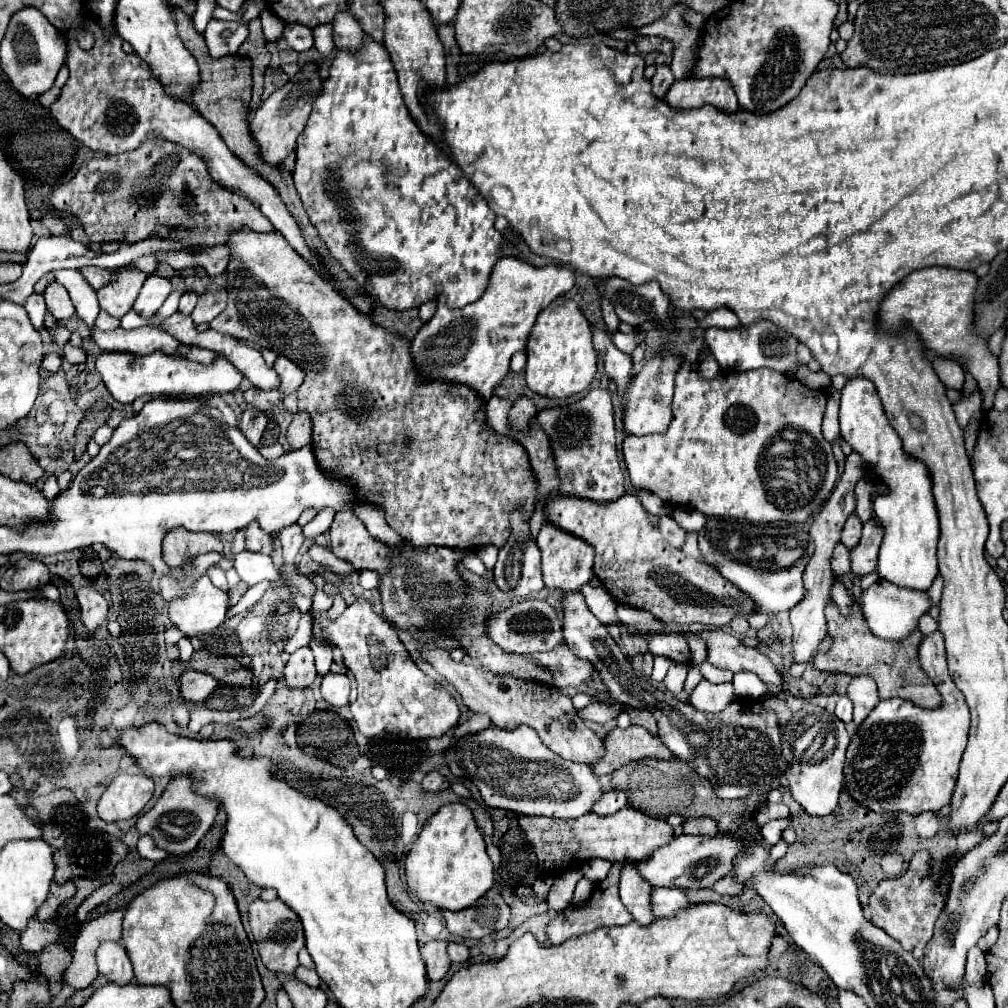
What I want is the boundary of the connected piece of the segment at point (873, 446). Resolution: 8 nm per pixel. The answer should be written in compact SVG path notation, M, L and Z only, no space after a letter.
M855 377L847 381L841 391L839 423L843 439L863 457L871 473L881 477L881 483L887 487L887 493L877 495L873 501L873 513L885 531L879 547L879 577L897 587L927 591L937 577L939 541L939 521L937 507L933 505L933 481L929 481L929 469L925 469L921 461L905 457L901 439L889 424L875 386L869 379Z

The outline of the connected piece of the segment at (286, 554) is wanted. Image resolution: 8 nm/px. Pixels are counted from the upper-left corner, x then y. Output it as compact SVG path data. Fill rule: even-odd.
M295 523L295 525L289 525L287 529L281 529L281 533L277 533L277 539L281 541L283 545L283 559L291 559L295 561L295 555L303 543L303 535L301 535L301 527Z

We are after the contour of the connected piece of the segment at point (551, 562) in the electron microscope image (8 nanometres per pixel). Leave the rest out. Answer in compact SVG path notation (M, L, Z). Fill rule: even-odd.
M543 521L543 527L537 535L537 545L541 549L541 567L543 567L543 579L545 579L545 585L549 589L561 589L561 591L579 591L581 585L585 581L589 581L593 577L593 557L595 557L595 551L593 547L555 527L551 521Z

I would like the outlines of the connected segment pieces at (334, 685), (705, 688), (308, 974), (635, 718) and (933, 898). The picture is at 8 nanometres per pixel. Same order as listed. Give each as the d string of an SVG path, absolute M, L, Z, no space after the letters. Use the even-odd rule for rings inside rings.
M327 673L321 681L321 695L327 703L343 707L349 703L349 679L343 673Z
M701 679L699 685L689 695L689 705L693 705L697 711L705 713L719 713L723 711L735 697L731 683L715 685L711 681Z
M299 967L297 971L295 971L295 977L299 979L299 981L303 981L303 983L311 983L313 987L317 987L321 981L319 981L319 975L317 975L317 971L315 969L305 969L305 967Z
M625 707L625 711L629 713L631 717L631 723L637 723L641 727L645 727L649 733L657 733L657 725L655 725L655 719L651 717L651 713L647 711L639 711L639 709L633 709L633 707Z
M927 851L915 853L905 875L881 881L869 899L869 907L875 911L871 923L887 931L893 939L901 941L903 949L909 951L915 959L923 957L923 949L933 937L933 923L943 909L943 895L929 877L929 859L931 857Z

